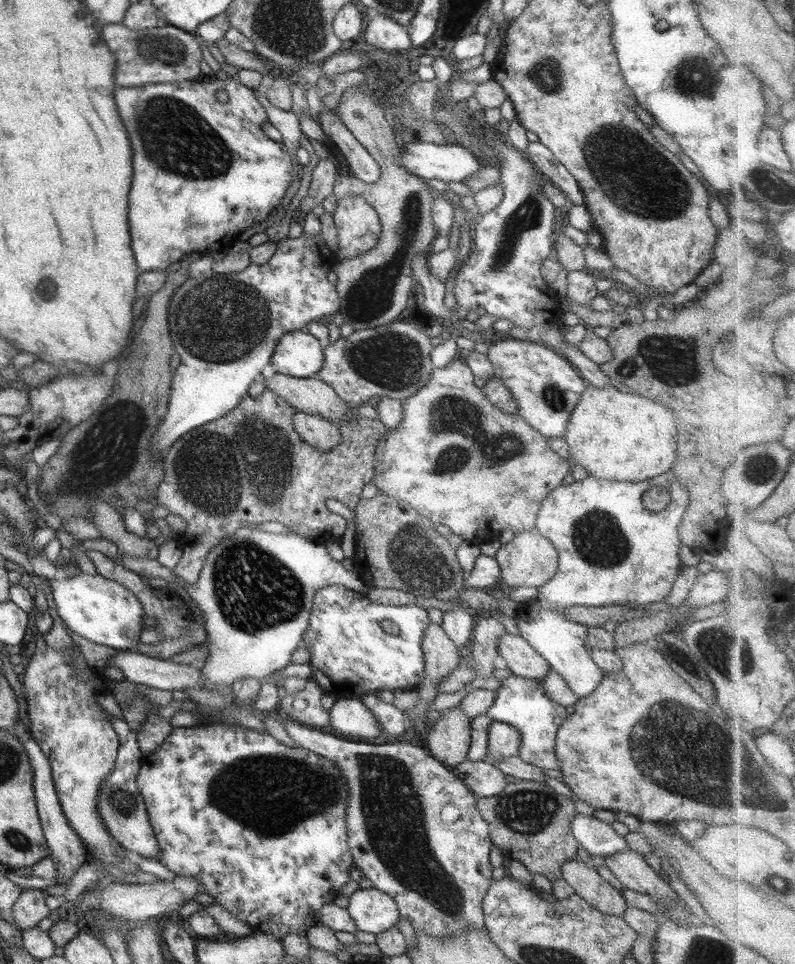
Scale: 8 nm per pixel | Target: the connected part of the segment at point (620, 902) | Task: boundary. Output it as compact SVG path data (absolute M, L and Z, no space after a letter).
M579 859L568 860L562 864L561 877L594 908L609 915L624 915L626 899L617 888L605 881L590 863Z

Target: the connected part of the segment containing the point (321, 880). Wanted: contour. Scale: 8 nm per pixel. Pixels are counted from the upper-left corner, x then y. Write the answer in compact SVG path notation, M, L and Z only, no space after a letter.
M216 721L210 724L201 724L195 727L186 728L174 728L163 744L152 754L144 756L142 767L138 772L138 778L136 778L136 786L138 787L138 792L144 801L146 801L146 809L148 809L148 814L150 818L150 823L152 824L152 829L154 830L155 837L158 839L158 851L160 851L160 856L158 856L158 861L164 864L169 870L174 872L176 875L184 875L186 877L196 877L200 883L202 883L202 889L204 893L209 894L216 898L216 904L222 905L224 908L228 909L234 916L241 920L242 922L248 924L252 932L262 931L263 933L268 933L269 935L274 935L278 938L284 939L290 933L298 933L298 931L306 931L310 927L316 927L320 929L319 923L319 912L322 906L334 902L334 899L340 894L339 890L348 881L350 881L349 870L354 864L354 858L350 854L350 846L348 846L347 829L346 829L346 805L348 805L348 785L342 772L332 763L326 761L326 758L320 757L318 754L313 754L310 750L302 748L289 748L284 746L284 744L268 732L260 733L256 730L251 730L250 728L245 728L240 725L232 725L227 723L217 723Z

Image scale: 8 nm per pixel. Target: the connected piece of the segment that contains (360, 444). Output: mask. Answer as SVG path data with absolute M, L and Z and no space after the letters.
M265 389L257 398L246 395L234 410L222 418L206 422L204 426L198 426L180 436L164 452L165 476L156 489L156 500L168 508L170 514L178 514L186 520L188 530L178 538L183 550L182 556L173 571L187 583L194 583L200 578L206 554L212 550L212 546L244 526L256 528L264 522L280 522L288 526L291 532L321 544L325 541L339 541L343 536L347 521L341 515L331 512L326 506L326 500L334 498L349 509L356 508L362 499L362 489L374 477L376 444L386 438L389 428L378 419L346 416L346 420L338 422L342 435L338 446L332 450L316 450L294 430L292 416L297 411L284 398Z

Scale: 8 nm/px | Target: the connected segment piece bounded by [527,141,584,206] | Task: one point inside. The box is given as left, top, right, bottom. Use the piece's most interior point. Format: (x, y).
(545, 161)

